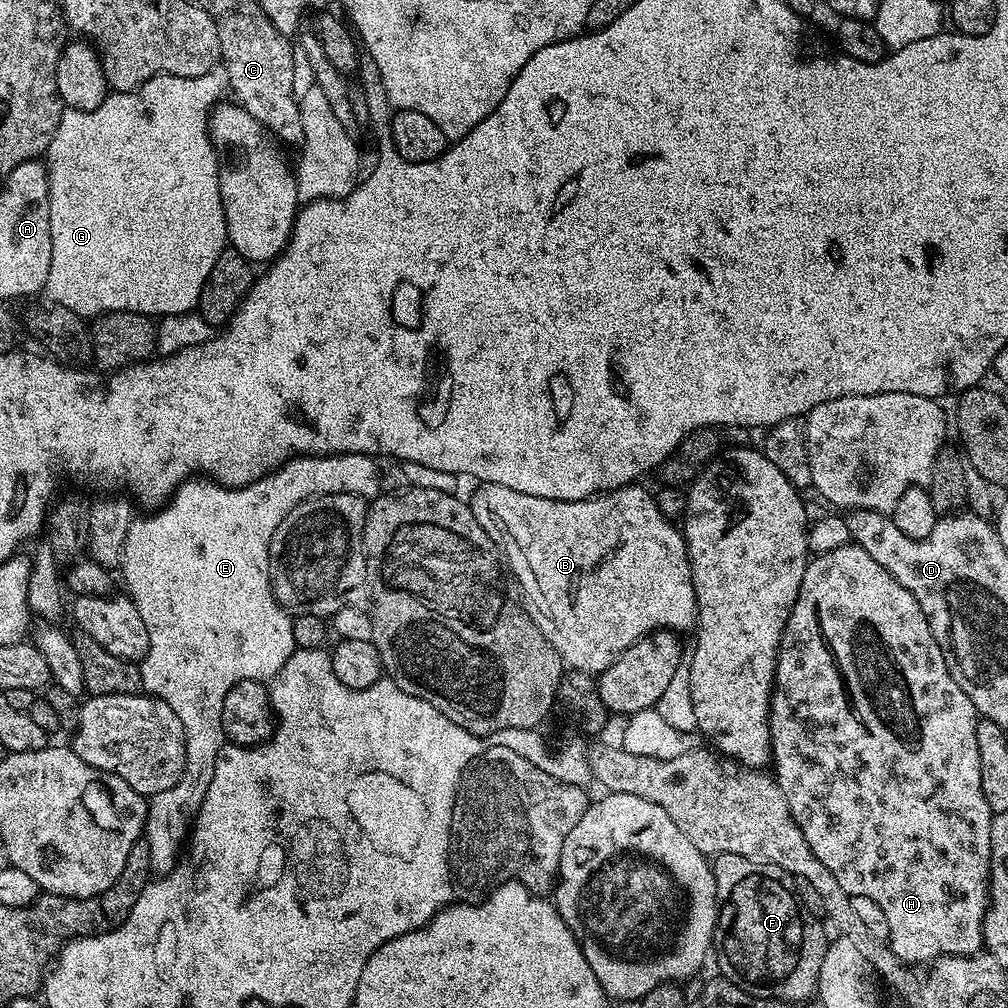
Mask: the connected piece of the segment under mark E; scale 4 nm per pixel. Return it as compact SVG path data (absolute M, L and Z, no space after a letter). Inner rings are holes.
M344 452L340 456L298 456L288 461L287 464L276 469L275 472L269 472L260 480L255 480L252 484L247 484L241 488L225 488L224 485L216 483L211 478L189 478L177 488L172 499L167 501L163 506L149 511L148 516L137 515L130 526L130 534L126 534L126 546L122 554L122 562L119 571L124 572L124 584L126 594L134 602L138 614L142 614L142 623L146 626L146 634L150 634L150 646L143 660L139 661L140 666L140 683L145 693L157 696L174 714L178 714L178 722L182 722L184 731L184 769L174 782L166 790L154 794L148 800L148 817L144 823L144 836L150 846L150 862L152 863L152 872L163 874L169 872L174 867L177 860L182 855L182 845L189 835L190 829L196 819L198 810L203 806L206 798L206 790L210 790L210 782L214 782L214 766L218 762L218 754L226 743L224 727L222 726L222 702L226 702L226 694L230 694L232 687L243 680L258 680L261 682L271 681L272 677L286 666L286 658L295 652L297 647L294 642L294 630L292 629L292 616L285 608L281 608L276 595L272 593L272 579L268 573L270 566L270 542L274 538L274 530L304 500L311 500L314 496L329 496L330 494L354 494L360 496L369 502L381 495L381 469L376 469L377 461L371 456L363 456L357 452ZM208 656L240 656L240 672L184 672L184 668L208 668Z

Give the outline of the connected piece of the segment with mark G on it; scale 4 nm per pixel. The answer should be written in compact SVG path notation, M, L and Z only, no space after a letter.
M217 66L217 67L214 67L214 68L212 68L212 69L210 69L210 71L209 71L209 72L207 72L207 73L206 73L206 74L202 74L202 75L201 75L201 76L195 76L195 77L194 77L194 78L182 78L182 77L181 77L181 76L155 76L155 77L154 77L154 78L150 78L150 79L149 79L149 80L148 80L148 81L147 81L147 82L146 82L146 83L145 83L145 84L144 84L144 85L143 85L143 86L141 86L141 88L136 88L136 89L135 89L135 90L134 90L134 91L132 91L132 92L112 92L112 93L111 93L111 94L109 94L109 96L107 96L107 97L106 97L106 99L104 99L104 101L103 101L103 102L102 102L102 106L98 106L98 110L94 110L94 111L93 111L93 112L83 112L83 111L82 111L82 110L78 110L78 109L77 109L77 108L70 108L70 107L65 107L65 108L64 108L64 109L63 109L63 111L61 111L61 114L60 114L60 121L59 121L59 122L58 122L58 130L54 130L54 138L53 138L53 139L52 139L52 141L51 141L51 142L50 142L50 146L49 146L49 147L48 147L48 150L47 150L47 153L46 153L46 163L47 163L47 166L48 166L48 185L49 185L49 186L50 186L50 242L51 242L51 254L50 254L50 272L49 272L49 274L48 274L48 275L47 275L47 280L46 280L46 282L45 282L45 283L44 283L44 294L45 294L45 297L47 297L47 296L48 296L48 297L49 297L49 298L50 298L50 299L51 299L51 300L49 300L49 301L50 301L50 302L51 302L51 303L52 303L52 304L53 304L53 305L56 305L56 306L59 306L59 307L61 307L61 308L65 308L65 309L66 309L66 310L70 310L70 311L71 311L71 312L73 312L73 313L74 313L74 314L78 314L78 315L79 315L79 316L80 316L80 317L82 317L82 318L89 318L89 317L88 317L88 316L92 316L92 317L91 317L91 318L99 318L99 317L101 317L101 316L103 316L103 315L104 315L104 313L106 313L106 312L137 312L137 313L138 313L138 314L142 314L142 315L143 315L143 316L151 316L151 317L153 317L153 318L159 318L159 317L162 317L162 316L177 316L177 315L178 315L178 314L186 314L186 313L187 313L187 312L190 312L190 311L193 311L193 309L195 309L195 308L196 308L196 307L197 307L197 305L199 305L199 302L200 302L200 295L201 295L201 294L202 294L202 286L206 286L206 278L210 278L210 270L214 270L214 262L218 262L218 254L222 254L222 253L223 253L223 252L224 252L224 249L225 249L225 248L227 248L227 247L229 247L229 243L228 243L228 231L227 231L227 230L226 230L226 222L225 222L225 221L224 221L224 211L223 211L223 210L222 210L222 194L221 194L221 193L220 193L220 164L219 164L219 163L218 163L218 161L217 161L217 160L216 160L216 151L215 151L215 150L214 150L214 146L213 146L213 145L212 145L212 140L211 140L211 138L210 138L210 137L209 137L209 136L208 136L208 118L209 118L209 115L210 115L210 113L211 113L211 111L212 111L212 109L213 109L213 108L215 108L215 107L216 107L216 105L217 105L217 104L219 104L219 103L221 103L221 101L223 101L223 100L224 100L224 99L225 99L225 96L226 96L226 93L227 93L227 92L228 92L228 91L229 91L229 87L228 87L228 74L227 74L227 72L225 72L225 71L224 71L224 69L223 69L223 67L220 67L220 66Z

